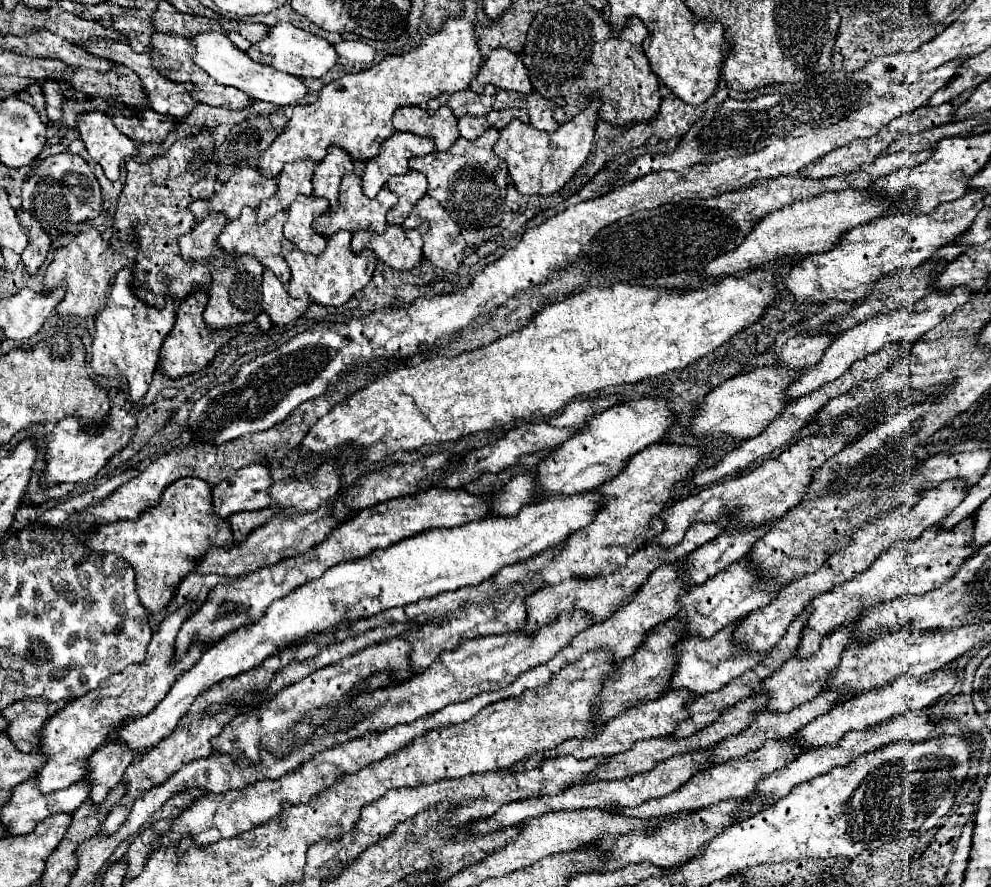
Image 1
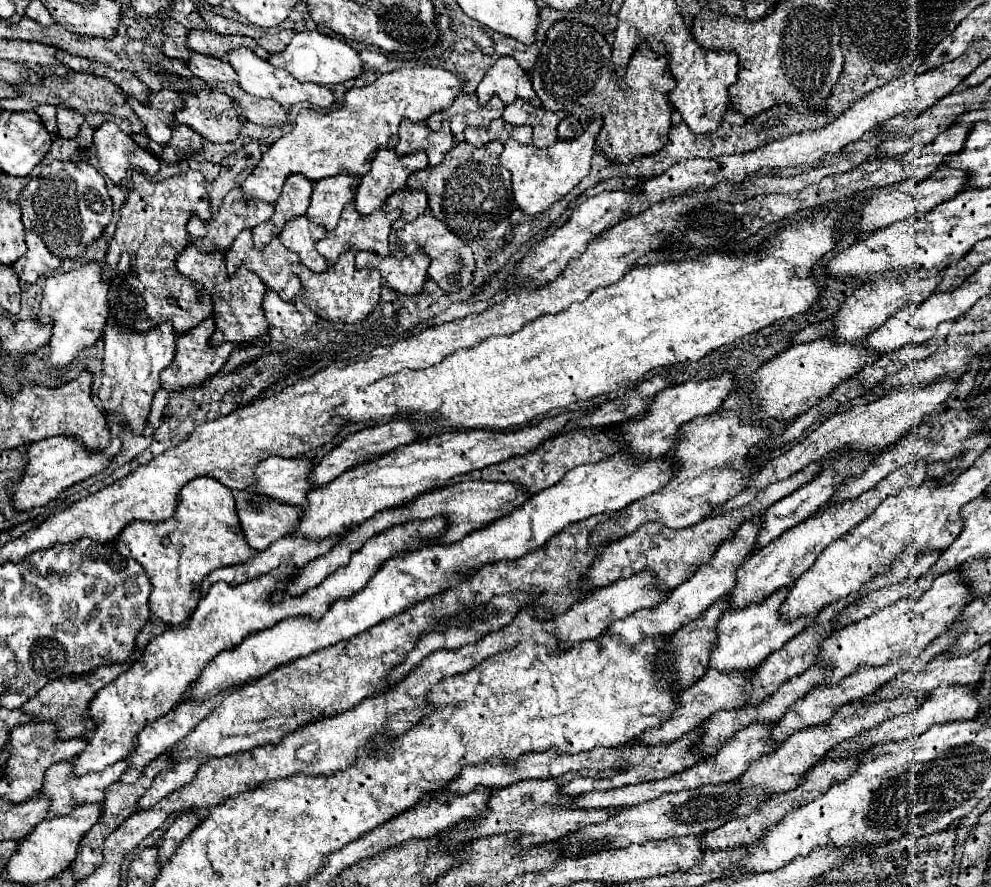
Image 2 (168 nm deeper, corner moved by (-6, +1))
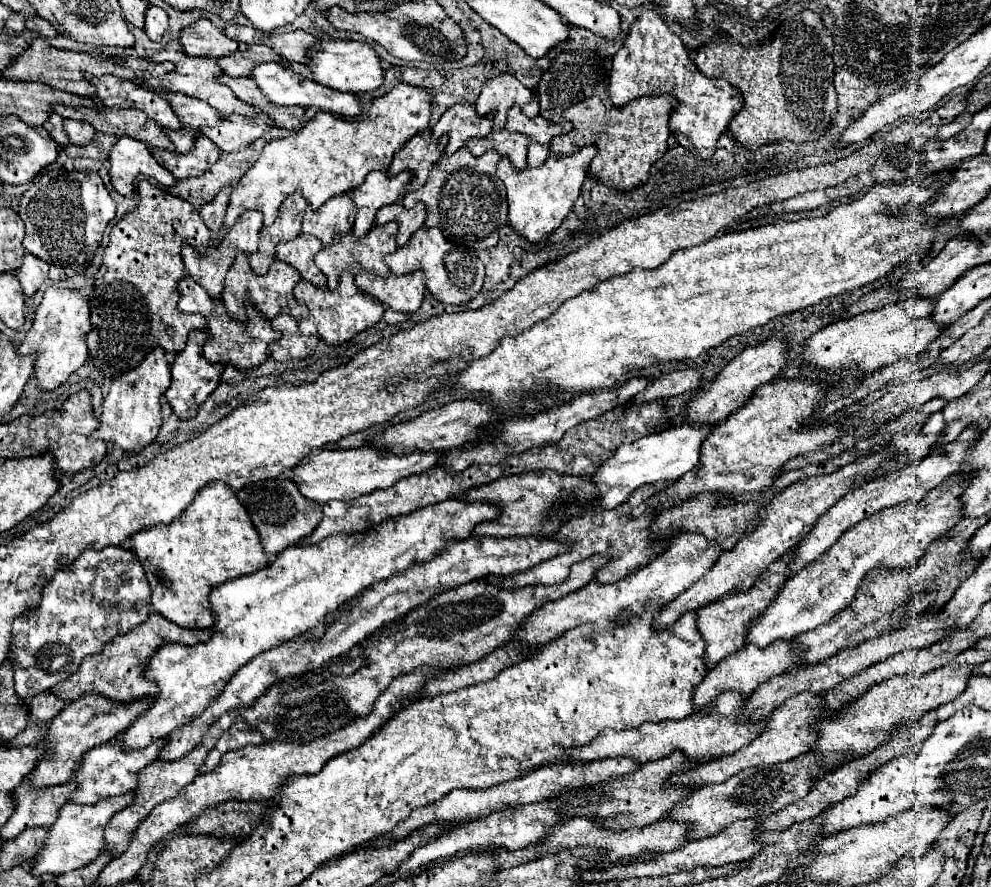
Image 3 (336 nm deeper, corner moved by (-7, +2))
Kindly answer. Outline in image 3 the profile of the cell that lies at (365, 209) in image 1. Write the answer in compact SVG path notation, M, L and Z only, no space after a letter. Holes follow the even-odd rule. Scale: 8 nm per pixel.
M394 222L384 224L384 226L374 226L364 238L356 238L352 232L346 232L342 236L338 236L338 240L334 240L334 244L324 246L318 252L314 262L326 274L330 288L336 288L340 272L358 274L358 272L364 272L364 270L374 270L374 272L380 272L380 276L386 276L390 270L384 264L384 256L398 248L396 246L396 232L398 232L398 224L394 224Z

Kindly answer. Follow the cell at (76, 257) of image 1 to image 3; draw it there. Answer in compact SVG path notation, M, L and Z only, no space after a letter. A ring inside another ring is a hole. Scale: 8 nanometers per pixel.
M50 286L44 292L44 298L36 310L36 318L32 322L32 330L26 334L22 344L18 346L20 354L40 352L34 372L38 378L38 386L42 390L54 390L68 380L72 372L76 372L88 360L86 336L92 330L90 324L90 300L82 296L78 290L64 290Z

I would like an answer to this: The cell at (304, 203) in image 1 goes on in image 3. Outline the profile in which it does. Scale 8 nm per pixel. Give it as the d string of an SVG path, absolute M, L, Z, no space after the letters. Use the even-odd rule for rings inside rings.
M300 234L294 240L278 244L276 256L280 260L286 260L290 266L294 266L304 280L322 288L322 286L326 286L326 276L322 276L322 272L314 264L314 256L320 248L322 248L322 242L316 236Z

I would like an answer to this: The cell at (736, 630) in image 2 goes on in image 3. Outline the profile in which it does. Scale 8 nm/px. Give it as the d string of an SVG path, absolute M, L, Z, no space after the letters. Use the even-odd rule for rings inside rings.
M952 478L930 490L920 502L896 504L894 508L886 508L870 516L870 520L862 520L854 528L846 530L818 560L814 560L814 564L808 564L802 568L802 572L786 580L770 606L760 616L756 616L754 622L750 622L744 644L766 648L776 640L792 640L810 628L818 628L818 624L824 624L830 620L830 616L846 608L854 600L860 582L872 568L886 566L896 570L914 566L924 556L932 540L944 536L960 522L960 492L962 486L958 482L954 484Z

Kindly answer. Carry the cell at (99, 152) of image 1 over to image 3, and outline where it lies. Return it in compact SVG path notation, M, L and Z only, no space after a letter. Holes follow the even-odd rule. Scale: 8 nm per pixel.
M130 136L118 138L118 142L110 148L108 162L112 186L122 196L132 196L140 178L154 178L162 186L174 186L176 182L176 178L154 160L146 144Z

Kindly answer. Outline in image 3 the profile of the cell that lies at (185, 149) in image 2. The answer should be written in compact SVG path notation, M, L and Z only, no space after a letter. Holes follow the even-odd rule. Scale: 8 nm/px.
M198 136L194 150L190 150L188 154L176 154L176 152L166 152L166 150L158 150L158 148L156 150L150 148L150 152L176 178L202 176L220 158L220 148L206 136Z

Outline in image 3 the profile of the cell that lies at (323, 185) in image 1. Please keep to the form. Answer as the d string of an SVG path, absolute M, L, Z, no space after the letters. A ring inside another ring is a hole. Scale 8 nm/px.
M348 194L336 196L334 200L328 200L318 212L312 212L308 206L302 232L312 234L322 240L322 244L330 244L338 234L350 232L354 222L354 202Z

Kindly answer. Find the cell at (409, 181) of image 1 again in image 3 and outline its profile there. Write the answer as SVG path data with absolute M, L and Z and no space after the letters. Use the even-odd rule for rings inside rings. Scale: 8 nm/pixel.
M418 202L414 208L404 208L402 204L392 204L386 208L378 210L376 216L376 224L386 224L390 220L398 222L398 234L396 234L396 242L398 246L404 246L406 240L424 224L426 218L426 208L422 202Z

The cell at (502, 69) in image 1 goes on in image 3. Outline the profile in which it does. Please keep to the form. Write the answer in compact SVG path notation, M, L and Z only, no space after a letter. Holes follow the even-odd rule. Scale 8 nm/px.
M504 72L496 78L490 78L484 82L478 102L476 102L476 112L480 116L488 116L490 112L494 114L494 130L500 130L506 124L508 110L518 104L526 116L538 116L538 98L536 94L520 84L512 72Z

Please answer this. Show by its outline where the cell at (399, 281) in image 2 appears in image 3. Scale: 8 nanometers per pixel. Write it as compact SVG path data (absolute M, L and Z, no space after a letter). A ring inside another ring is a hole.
M360 272L354 280L360 290L404 314L416 312L426 292L422 272L410 272L406 276L388 274L386 278L374 272Z

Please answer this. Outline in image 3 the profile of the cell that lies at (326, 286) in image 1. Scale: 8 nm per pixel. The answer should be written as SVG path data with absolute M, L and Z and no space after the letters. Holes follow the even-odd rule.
M344 272L340 276L340 282L338 282L336 290L314 288L314 284L308 284L306 280L300 280L294 288L294 296L300 304L304 304L310 310L310 314L316 322L316 328L318 328L318 336L324 338L332 346L344 342L344 338L352 338L354 334L362 332L364 328L376 324L378 320L381 320L385 311L384 305L378 300L374 300L374 296L366 296L366 292L356 288L350 272Z

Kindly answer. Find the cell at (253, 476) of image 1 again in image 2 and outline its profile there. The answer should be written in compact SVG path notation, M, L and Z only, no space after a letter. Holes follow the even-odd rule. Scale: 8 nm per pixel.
M267 457L255 469L255 489L269 497L275 497L291 505L307 505L309 473L315 463L307 457L285 459L285 457Z

